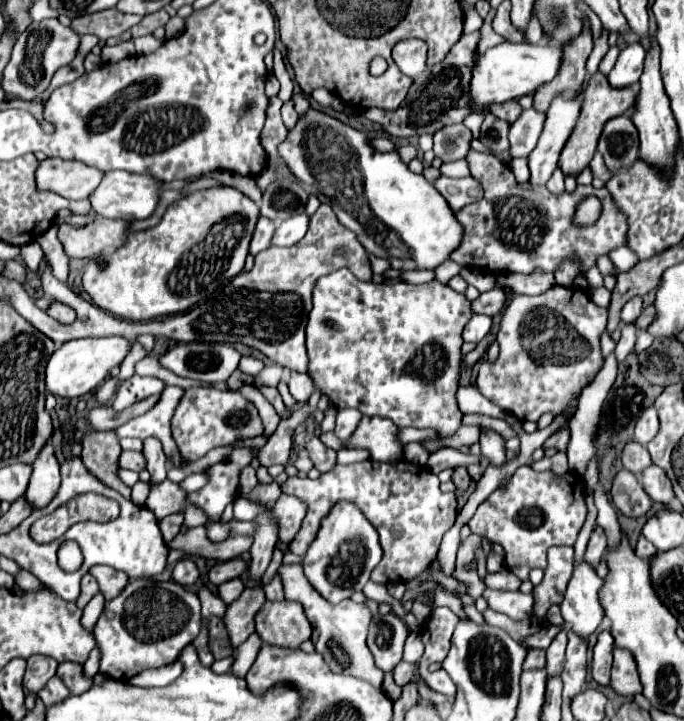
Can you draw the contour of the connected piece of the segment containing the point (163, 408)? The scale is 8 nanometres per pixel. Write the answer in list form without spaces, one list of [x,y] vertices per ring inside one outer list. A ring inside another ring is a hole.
[[[167,386],[165,392],[161,394],[161,400],[157,402],[155,408],[149,410],[149,414],[143,414],[141,418],[135,418],[131,420],[129,424],[123,424],[117,434],[119,438],[123,436],[131,436],[131,438],[159,438],[161,444],[165,446],[165,454],[167,458],[173,460],[173,466],[175,468],[181,468],[185,466],[187,462],[181,458],[177,446],[175,446],[175,440],[171,438],[171,418],[173,418],[173,410],[177,406],[177,402],[181,402],[185,390],[179,388],[179,386]]]

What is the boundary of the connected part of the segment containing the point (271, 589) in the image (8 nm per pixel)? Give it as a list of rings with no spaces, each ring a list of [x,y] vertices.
[[[275,574],[275,576],[263,586],[263,590],[265,590],[267,600],[283,600],[283,598],[285,598],[285,596],[283,596],[283,586],[281,586],[281,576],[279,576],[279,574]]]

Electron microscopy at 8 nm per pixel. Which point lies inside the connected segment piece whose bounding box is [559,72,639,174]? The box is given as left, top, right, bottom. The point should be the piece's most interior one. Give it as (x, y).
(602, 102)

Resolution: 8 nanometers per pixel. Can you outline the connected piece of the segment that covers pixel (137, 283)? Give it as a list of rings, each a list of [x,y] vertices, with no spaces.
[[[215,186],[197,190],[187,198],[173,202],[157,226],[141,232],[129,232],[127,242],[113,254],[89,260],[89,266],[83,272],[83,288],[99,308],[131,322],[147,322],[159,316],[185,312],[209,298],[225,280],[235,278],[243,270],[259,216],[259,206],[237,188]]]

